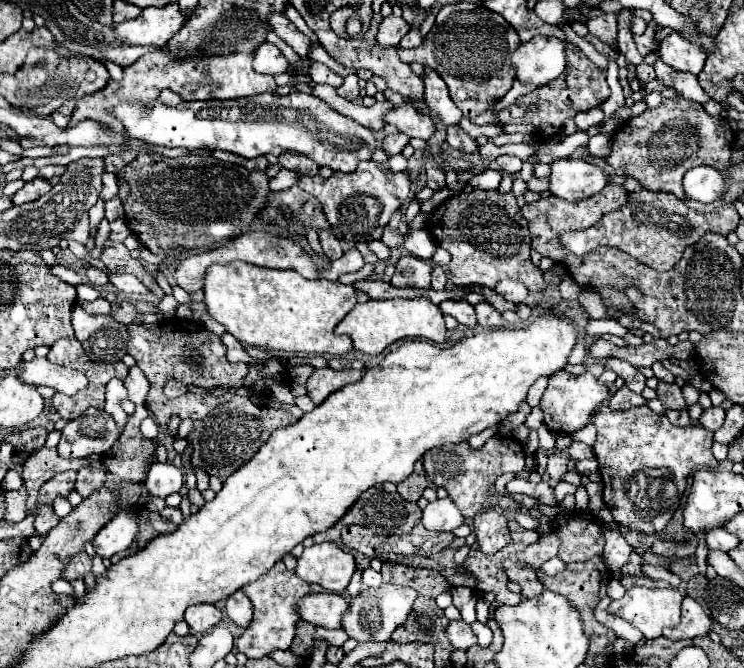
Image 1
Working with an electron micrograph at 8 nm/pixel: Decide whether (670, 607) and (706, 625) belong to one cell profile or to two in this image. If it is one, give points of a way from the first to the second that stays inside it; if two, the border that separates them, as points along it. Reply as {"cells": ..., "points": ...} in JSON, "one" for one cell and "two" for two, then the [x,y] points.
{"cells":"two","points":[[663,636],[663,631],[666,628],[677,626],[681,622],[682,602],[685,598]]}

